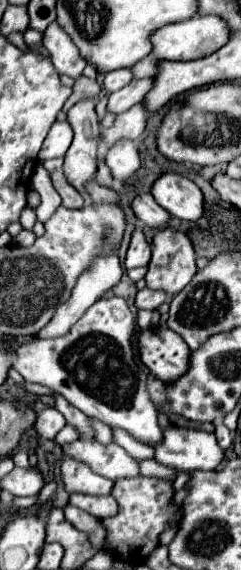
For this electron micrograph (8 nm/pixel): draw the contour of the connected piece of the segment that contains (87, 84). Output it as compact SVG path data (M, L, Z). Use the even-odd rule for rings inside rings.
M81 76L81 78L75 80L73 94L67 98L62 110L67 113L77 102L81 102L85 98L95 98L95 96L99 96L99 92L101 92L101 88L99 88L99 84L95 80L89 80L89 78Z

